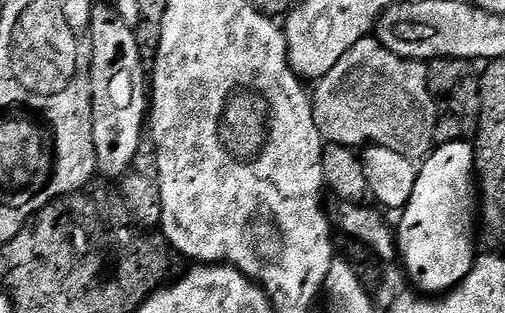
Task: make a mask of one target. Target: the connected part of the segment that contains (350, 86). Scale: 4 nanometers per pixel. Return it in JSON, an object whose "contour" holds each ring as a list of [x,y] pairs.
{"contour":[[[376,36],[362,37],[311,93],[315,127],[334,145],[378,145],[399,151],[414,163],[429,156],[437,141],[437,105],[429,93],[429,71],[424,61],[409,61],[384,49]]]}

